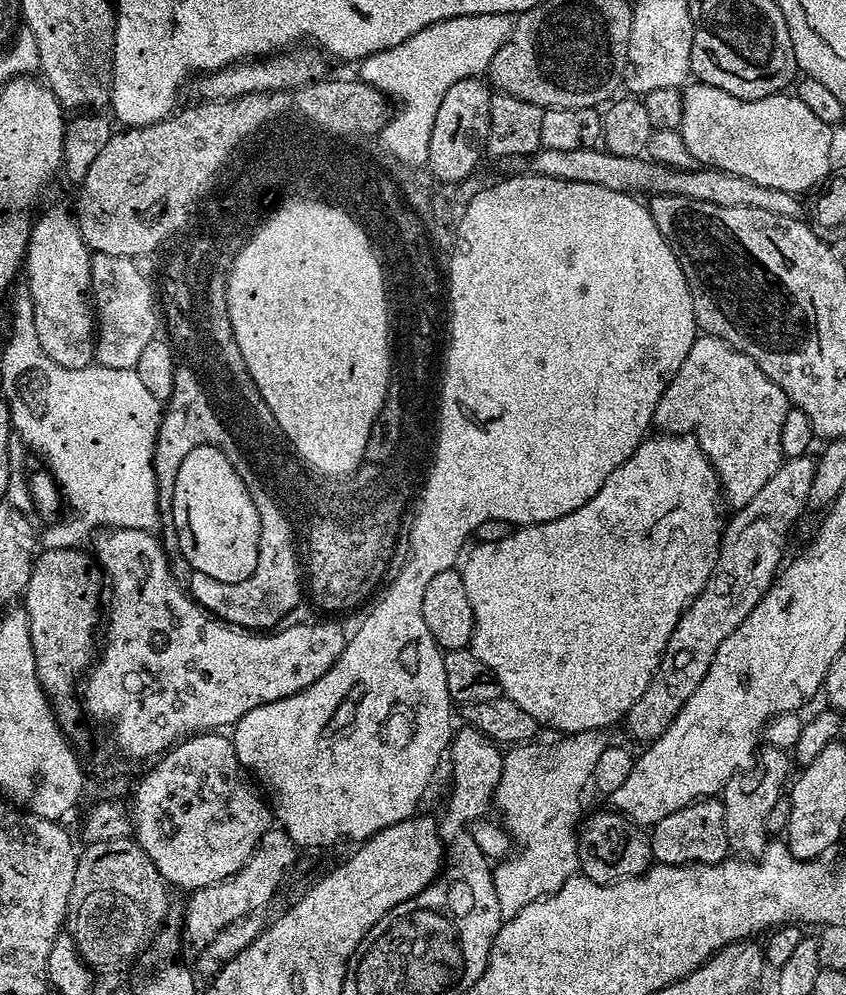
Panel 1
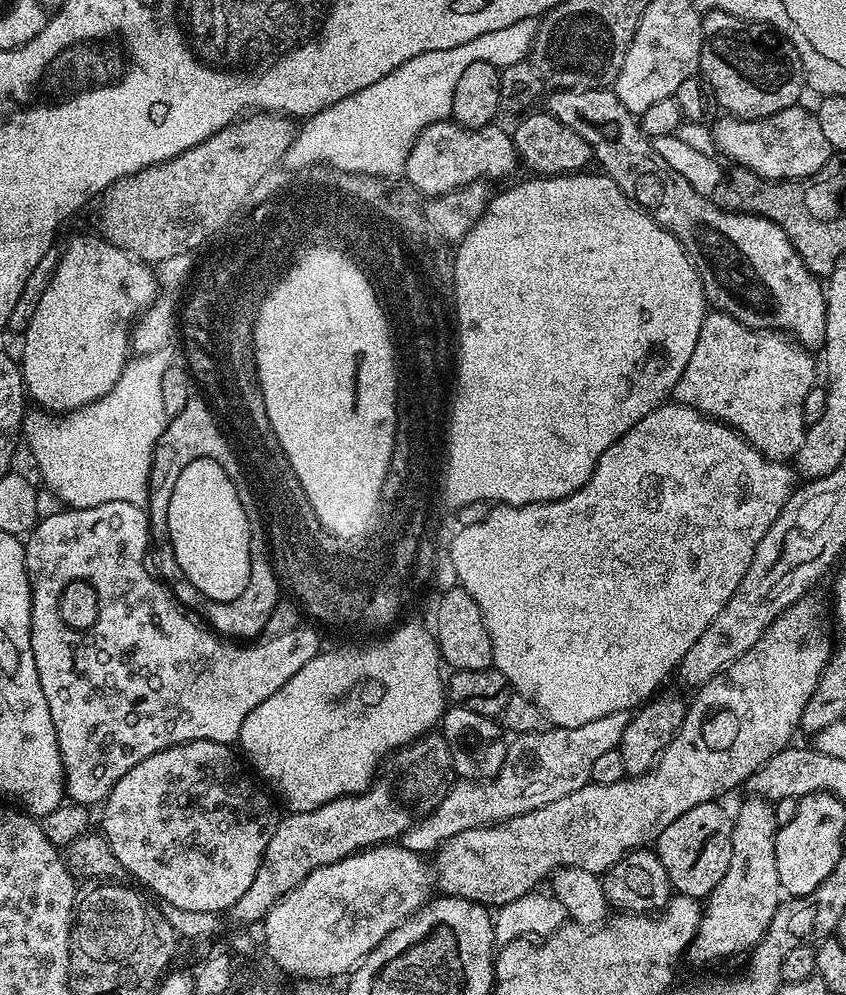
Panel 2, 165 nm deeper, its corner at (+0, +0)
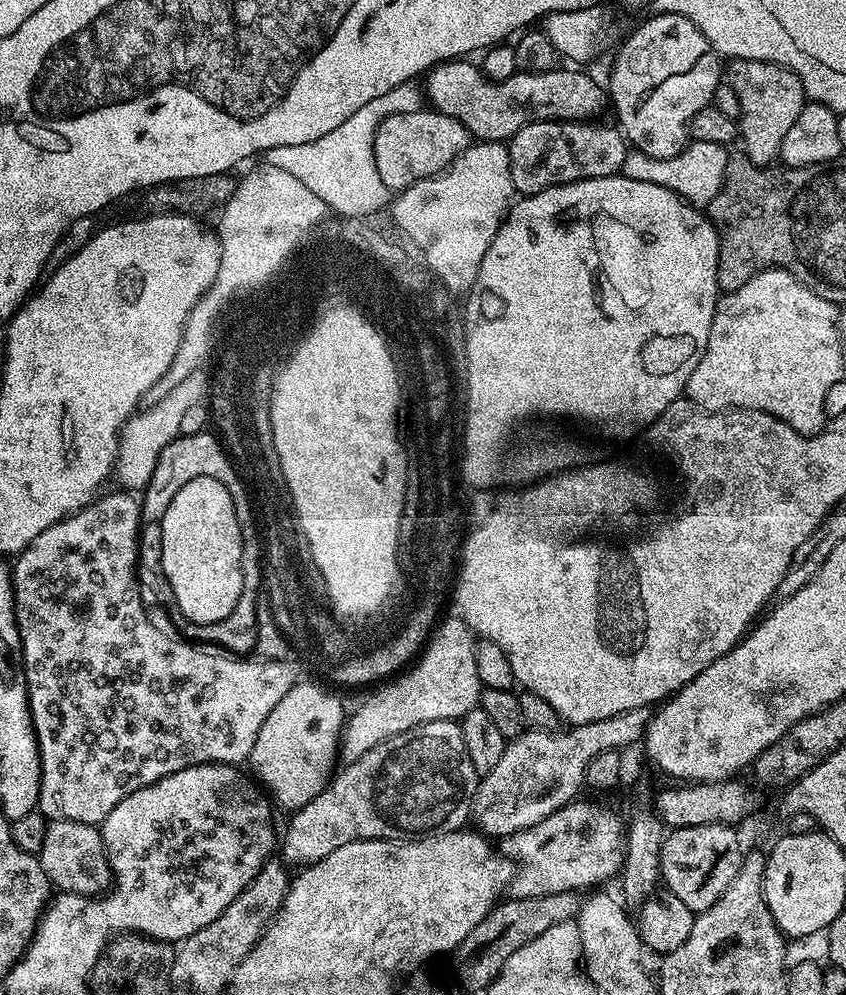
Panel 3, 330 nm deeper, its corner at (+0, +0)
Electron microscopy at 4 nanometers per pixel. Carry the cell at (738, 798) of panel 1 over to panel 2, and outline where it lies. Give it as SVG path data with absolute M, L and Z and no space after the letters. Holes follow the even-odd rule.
M749 795L748 800L744 800L740 804L740 809L734 812L732 822L732 849L730 850L730 866L726 866L726 874L722 878L722 882L718 882L718 886L706 898L706 903L702 908L702 917L700 920L700 928L696 932L695 938L692 940L692 945L688 947L686 960L692 964L712 964L715 960L720 960L723 956L740 956L751 953L753 948L758 946L758 942L762 942L762 938L766 934L766 930L770 926L770 922L774 918L774 914L778 910L782 899L782 889L780 879L778 878L778 858L774 854L774 846L776 845L776 809L769 801L762 799L761 796Z

